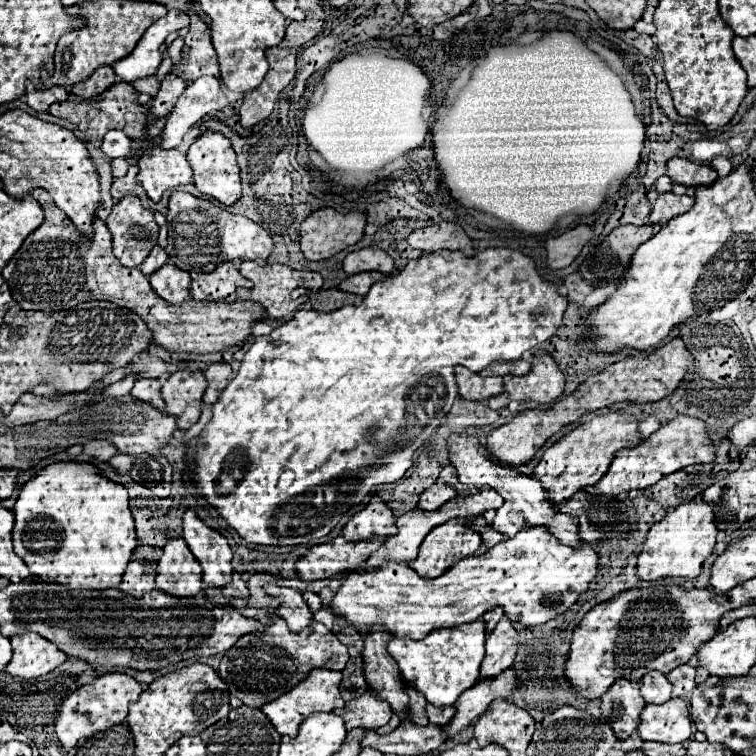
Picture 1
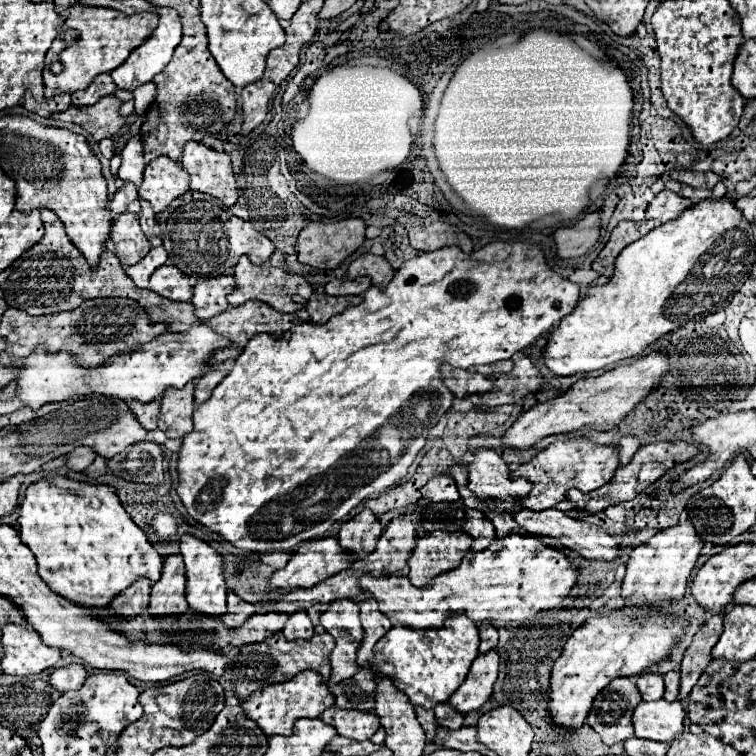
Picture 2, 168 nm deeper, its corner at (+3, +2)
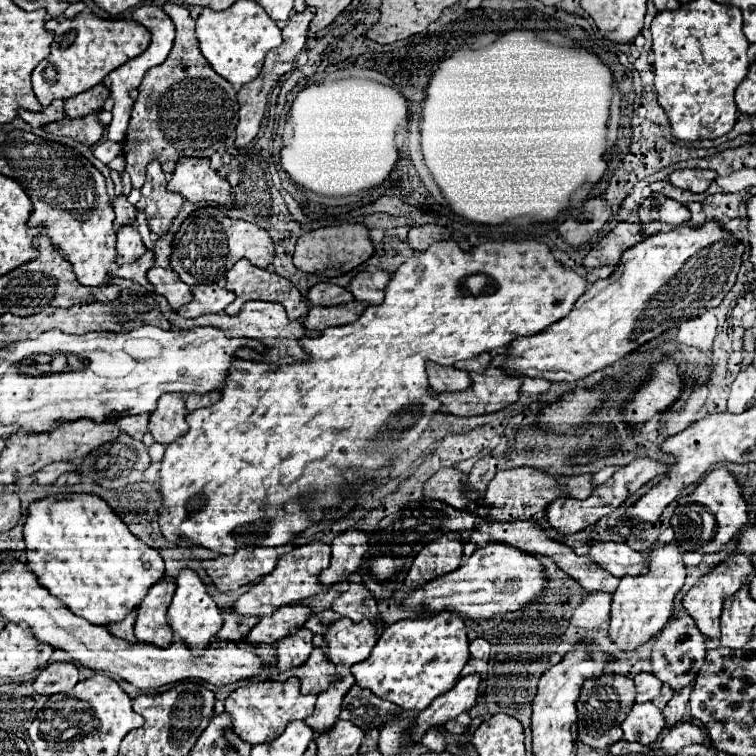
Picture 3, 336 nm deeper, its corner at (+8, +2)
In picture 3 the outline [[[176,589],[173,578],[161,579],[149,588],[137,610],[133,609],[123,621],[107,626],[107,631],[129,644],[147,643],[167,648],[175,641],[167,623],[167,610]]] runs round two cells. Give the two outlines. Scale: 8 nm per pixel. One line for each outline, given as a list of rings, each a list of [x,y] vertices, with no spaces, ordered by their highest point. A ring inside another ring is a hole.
[[[173,578],[161,579],[149,588],[136,610],[134,635],[136,642],[167,648],[175,641],[167,623],[167,610],[176,589]]]
[[[133,609],[127,614],[127,617],[125,617],[123,621],[108,625],[107,631],[109,631],[113,637],[124,639],[124,641],[127,641],[129,644],[135,644],[134,623],[136,621],[136,615],[136,610]]]

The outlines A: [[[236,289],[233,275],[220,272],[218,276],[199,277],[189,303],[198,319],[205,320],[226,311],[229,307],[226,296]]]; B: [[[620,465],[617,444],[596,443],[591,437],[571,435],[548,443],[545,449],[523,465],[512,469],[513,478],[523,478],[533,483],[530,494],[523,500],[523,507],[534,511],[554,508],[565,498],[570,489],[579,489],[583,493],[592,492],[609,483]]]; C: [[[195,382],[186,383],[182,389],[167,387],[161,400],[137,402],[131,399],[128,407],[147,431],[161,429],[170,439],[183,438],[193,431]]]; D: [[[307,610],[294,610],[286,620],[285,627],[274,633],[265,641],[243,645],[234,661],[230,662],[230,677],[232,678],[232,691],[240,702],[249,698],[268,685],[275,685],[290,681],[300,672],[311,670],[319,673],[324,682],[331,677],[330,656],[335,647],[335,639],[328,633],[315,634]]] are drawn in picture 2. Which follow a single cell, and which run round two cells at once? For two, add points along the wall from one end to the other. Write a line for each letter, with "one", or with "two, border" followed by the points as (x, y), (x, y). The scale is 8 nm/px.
A: one
B: one
C: two, border (160, 400), (156, 421), (157, 428)
D: two, border (282, 632), (289, 640), (309, 638), (314, 633)

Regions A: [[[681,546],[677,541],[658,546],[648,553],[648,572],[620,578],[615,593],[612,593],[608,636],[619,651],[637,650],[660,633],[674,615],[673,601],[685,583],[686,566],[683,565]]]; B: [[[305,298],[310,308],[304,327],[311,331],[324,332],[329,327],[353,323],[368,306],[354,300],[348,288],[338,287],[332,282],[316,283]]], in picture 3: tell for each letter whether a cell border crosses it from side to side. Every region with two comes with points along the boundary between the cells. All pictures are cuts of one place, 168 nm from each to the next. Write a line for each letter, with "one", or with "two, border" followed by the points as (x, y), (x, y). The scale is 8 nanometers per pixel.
A: one
B: two, border (354, 300), (330, 306), (310, 307)

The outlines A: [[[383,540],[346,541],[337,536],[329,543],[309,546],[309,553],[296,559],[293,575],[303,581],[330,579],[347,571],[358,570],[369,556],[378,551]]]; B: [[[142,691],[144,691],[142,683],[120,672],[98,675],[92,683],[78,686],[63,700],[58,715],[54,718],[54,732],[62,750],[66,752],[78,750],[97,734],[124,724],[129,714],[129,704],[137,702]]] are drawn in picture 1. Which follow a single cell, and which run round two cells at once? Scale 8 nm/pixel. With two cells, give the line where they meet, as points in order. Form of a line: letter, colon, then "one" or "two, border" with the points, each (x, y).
A: one
B: one

